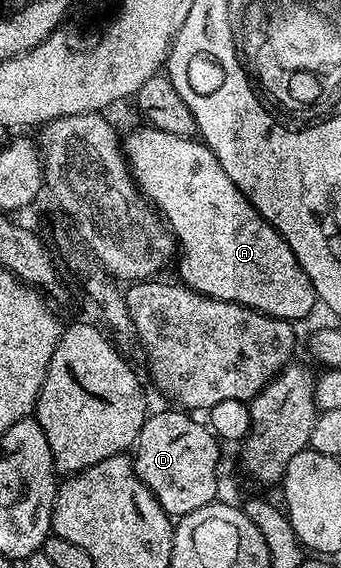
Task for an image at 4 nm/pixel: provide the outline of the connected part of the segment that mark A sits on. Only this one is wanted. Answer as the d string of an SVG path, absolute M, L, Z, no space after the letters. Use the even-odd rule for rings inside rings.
M141 127L142 129L134 129L130 134L124 137L124 156L126 163L130 167L130 175L134 179L134 184L138 186L138 190L142 196L154 207L160 214L163 222L168 226L177 248L180 252L176 257L176 266L178 265L177 280L181 284L187 285L192 291L196 291L200 295L208 295L212 299L220 299L221 301L231 301L237 305L243 305L249 309L260 311L269 317L279 317L291 323L298 323L301 317L306 317L313 311L316 306L316 298L314 288L312 287L312 279L308 279L308 275L304 271L304 267L300 267L300 263L296 259L296 255L292 251L292 247L288 247L288 243L281 235L267 223L260 215L260 211L256 211L256 207L252 207L244 194L236 187L236 183L232 183L232 179L228 179L228 175L224 175L224 167L220 167L220 163L216 159L216 155L205 143L193 137L181 137L180 135L168 135L168 131L160 131L159 129L151 129L149 127Z

